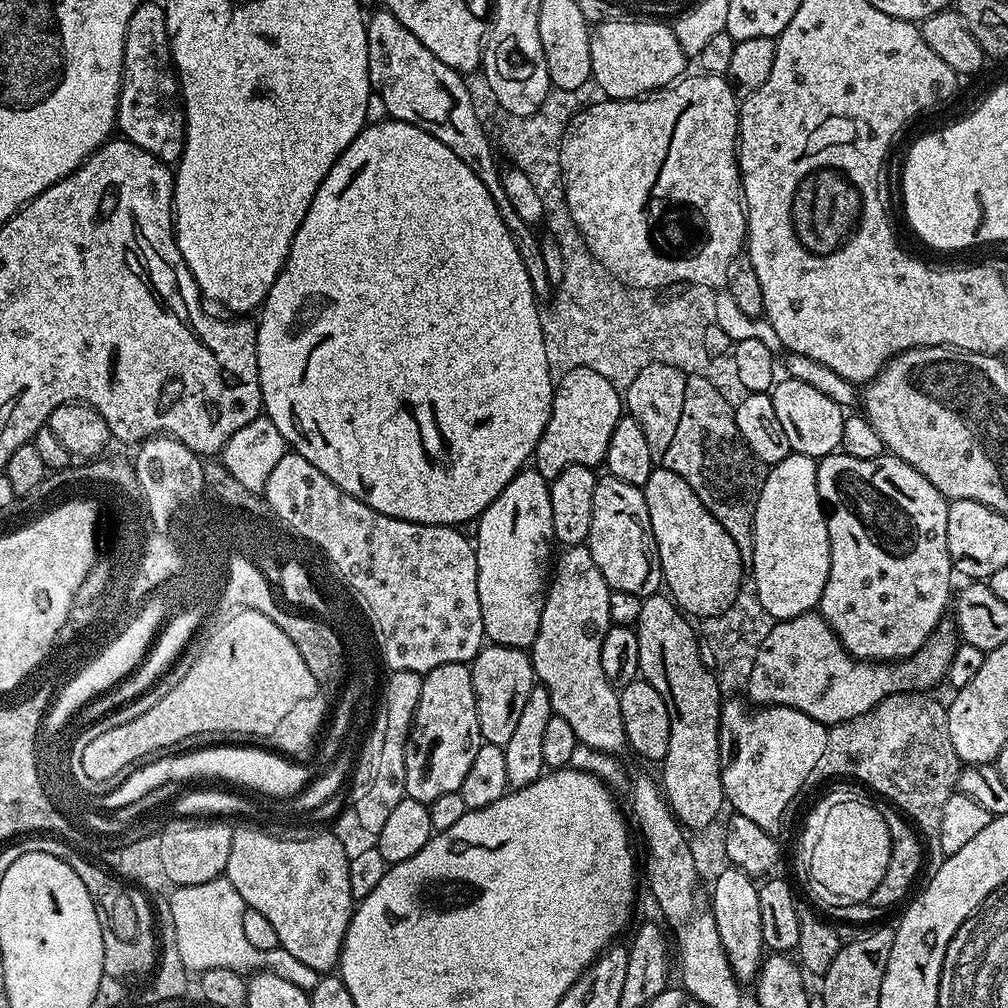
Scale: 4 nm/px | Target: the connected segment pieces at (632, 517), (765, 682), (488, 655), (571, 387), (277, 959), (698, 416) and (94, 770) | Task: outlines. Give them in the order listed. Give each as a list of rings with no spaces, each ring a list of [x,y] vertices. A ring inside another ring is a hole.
[[[607,474],[601,475],[594,486],[594,514],[590,522],[589,536],[586,546],[590,554],[594,554],[594,563],[602,570],[602,578],[606,578],[612,590],[626,590],[626,594],[638,594],[641,598],[655,596],[661,591],[662,577],[660,562],[656,559],[656,549],[651,531],[646,523],[648,507],[643,491],[630,482],[622,482]]]
[[[819,611],[803,612],[800,616],[773,623],[770,634],[766,634],[766,642],[762,642],[758,650],[758,658],[754,658],[754,670],[750,670],[746,685],[746,693],[748,692],[749,696],[747,699],[756,706],[777,704],[802,710],[802,714],[829,725],[841,724],[850,718],[866,714],[872,708],[878,707],[887,696],[893,696],[896,692],[927,693],[932,690],[939,680],[943,681],[947,677],[950,658],[954,658],[957,643],[956,625],[951,619],[945,618],[913,656],[895,662],[857,660],[845,650],[843,642],[834,634],[834,630]]]
[[[489,643],[481,647],[475,660],[471,661],[474,694],[478,706],[480,738],[485,744],[503,745],[510,742],[518,717],[522,714],[526,698],[534,687],[531,655],[523,648],[511,648]]]
[[[570,370],[555,381],[550,418],[546,422],[546,430],[542,430],[542,438],[536,443],[535,471],[541,472],[544,479],[551,482],[558,474],[562,474],[562,470],[566,470],[566,466],[599,469],[599,464],[601,467],[608,459],[610,436],[614,434],[614,426],[618,426],[621,415],[621,389],[606,382],[598,370]]]
[[[227,878],[202,882],[198,886],[179,886],[171,889],[168,912],[172,915],[172,932],[176,935],[174,949],[181,955],[184,967],[199,974],[211,968],[225,968],[241,974],[252,974],[257,970],[273,972],[294,986],[311,990],[318,986],[321,973],[310,970],[306,962],[298,962],[294,954],[278,947],[274,950],[254,950],[245,932],[242,931],[242,914],[246,907],[243,898],[234,890]]]
[[[704,384],[704,396],[700,396],[700,400],[692,400],[692,404],[685,404],[683,423],[680,424],[679,432],[676,434],[675,443],[672,443],[671,449],[667,451],[667,468],[690,485],[694,494],[698,494],[700,501],[710,510],[710,514],[718,518],[722,530],[726,530],[726,534],[734,538],[734,546],[738,546],[742,566],[748,570],[754,562],[754,514],[758,498],[762,494],[762,486],[768,477],[768,468],[757,456],[750,458],[746,450],[744,458],[716,458],[714,466],[710,466],[708,458],[698,458],[698,450],[696,452],[692,452],[692,448],[688,450],[688,444],[694,444],[698,440],[698,432],[700,436],[704,436],[704,432],[710,432],[710,422],[714,428],[714,422],[722,418],[720,422],[722,426],[734,426],[735,424],[730,424],[730,416],[736,416],[734,405],[726,402],[724,394],[713,384]]]
[[[252,608],[236,610],[233,613],[229,620],[222,621],[206,637],[198,661],[194,662],[194,666],[178,686],[165,696],[160,695],[158,702],[146,714],[141,714],[122,726],[115,726],[87,743],[82,751],[82,766],[89,778],[105,780],[120,776],[143,762],[146,754],[151,754],[162,746],[182,742],[182,738],[190,738],[194,734],[233,732],[266,738],[269,746],[288,758],[300,758],[298,756],[315,742],[316,735],[324,724],[321,681],[316,680],[310,670],[306,670],[306,662],[302,662],[298,646],[294,646],[294,642],[286,638],[282,629],[274,626],[270,618],[266,618],[266,614]]]

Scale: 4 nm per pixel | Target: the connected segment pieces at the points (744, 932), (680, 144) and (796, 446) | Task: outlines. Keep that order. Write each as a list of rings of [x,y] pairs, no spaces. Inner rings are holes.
[[[724,866],[710,887],[712,917],[714,922],[718,922],[718,938],[722,938],[732,973],[740,982],[755,981],[760,965],[766,959],[762,942],[762,914],[758,907],[759,893],[757,881],[735,866]]]
[[[707,74],[685,75],[676,81],[675,84],[653,92],[643,98],[635,100],[609,100],[606,99],[597,104],[589,103],[588,108],[584,108],[575,113],[573,119],[566,126],[564,137],[561,140],[561,174],[564,176],[564,197],[570,206],[570,214],[578,226],[578,230],[584,235],[586,246],[592,252],[592,256],[600,265],[608,271],[616,280],[621,280],[629,288],[647,288],[649,290],[661,290],[667,284],[680,284],[676,286],[695,286],[701,284],[707,288],[720,290],[728,283],[728,274],[732,271],[732,263],[736,257],[741,255],[746,244],[748,234],[748,217],[742,199],[742,189],[740,186],[740,166],[738,156],[738,137],[740,134],[740,105],[737,93],[731,84],[723,76],[709,76]],[[648,196],[676,196],[676,200],[692,200],[704,216],[708,216],[708,228],[712,228],[712,240],[708,240],[708,248],[704,248],[704,256],[700,260],[664,260],[664,256],[656,256],[652,252],[652,244],[648,244],[648,220],[652,220],[652,200]]]
[[[784,378],[773,387],[770,395],[774,402],[774,410],[780,419],[782,431],[786,434],[786,439],[790,441],[793,452],[819,458],[831,456],[840,448],[846,412],[834,402],[830,402],[826,394],[814,390],[814,386],[806,386],[806,382]]]

